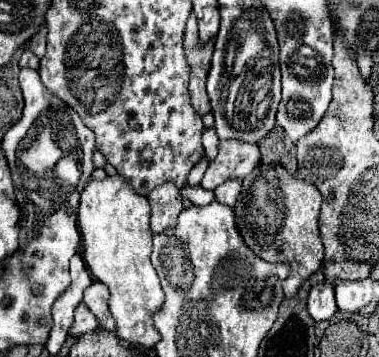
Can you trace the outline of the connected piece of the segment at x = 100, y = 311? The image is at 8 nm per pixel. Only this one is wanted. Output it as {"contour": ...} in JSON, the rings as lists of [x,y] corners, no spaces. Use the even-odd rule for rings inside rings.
{"contour":[[[93,281],[87,289],[85,289],[85,305],[95,313],[95,317],[99,319],[99,325],[103,325],[107,331],[115,331],[115,321],[109,313],[107,307],[107,299],[109,299],[109,291],[107,285],[101,281]]]}

